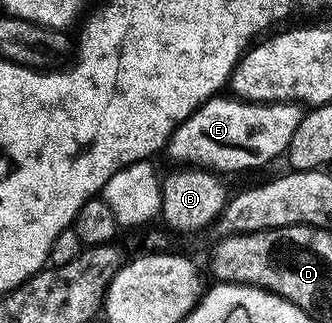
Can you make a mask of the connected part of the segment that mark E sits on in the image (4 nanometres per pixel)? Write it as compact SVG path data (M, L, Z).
M216 95L209 98L196 113L189 115L189 119L185 119L176 127L167 141L165 153L175 160L176 166L210 169L220 175L259 169L278 157L280 160L286 154L289 139L293 139L293 131L297 131L297 123L301 123L303 114L304 110L294 103L240 101L234 95Z

